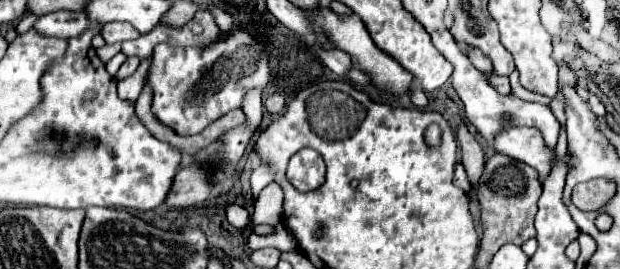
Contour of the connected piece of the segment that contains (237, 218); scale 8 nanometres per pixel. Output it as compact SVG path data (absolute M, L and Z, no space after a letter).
M227 204L227 220L231 226L235 228L247 228L249 224L249 214L245 208L237 206L237 204Z

